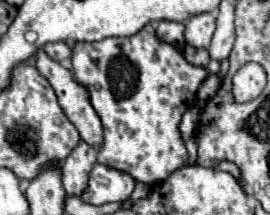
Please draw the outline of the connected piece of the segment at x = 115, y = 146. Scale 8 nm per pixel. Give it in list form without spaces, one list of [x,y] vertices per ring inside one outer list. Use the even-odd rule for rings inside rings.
[[[146,25],[132,37],[124,39],[104,39],[98,43],[78,43],[72,53],[74,77],[90,91],[94,109],[98,111],[104,125],[104,141],[98,149],[98,163],[112,169],[128,173],[134,181],[156,185],[168,179],[168,175],[180,169],[186,161],[186,147],[180,139],[178,123],[182,113],[188,109],[188,103],[194,101],[196,89],[208,77],[206,67],[190,65],[184,55],[168,45],[160,43],[154,31],[154,25]]]

